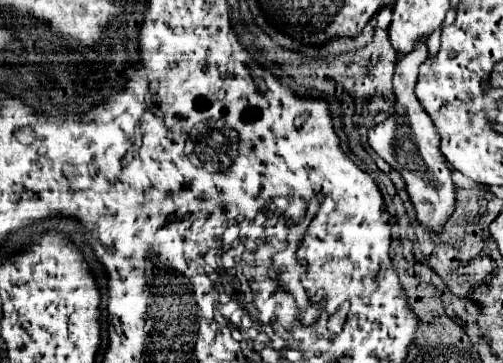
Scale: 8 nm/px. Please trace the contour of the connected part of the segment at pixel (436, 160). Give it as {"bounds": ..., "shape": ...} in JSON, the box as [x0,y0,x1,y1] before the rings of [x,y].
{"bounds":[368,43,456,237],"shape":[[[426,43],[416,45],[416,49],[396,63],[394,87],[392,93],[396,97],[396,111],[386,121],[378,123],[368,133],[368,145],[382,157],[394,171],[398,171],[406,183],[406,193],[414,205],[416,221],[426,227],[426,231],[434,237],[440,235],[446,221],[454,213],[456,201],[456,185],[452,181],[452,171],[448,169],[444,155],[440,151],[440,135],[434,127],[434,121],[414,95],[414,85],[418,79],[418,67],[426,61]]]}

